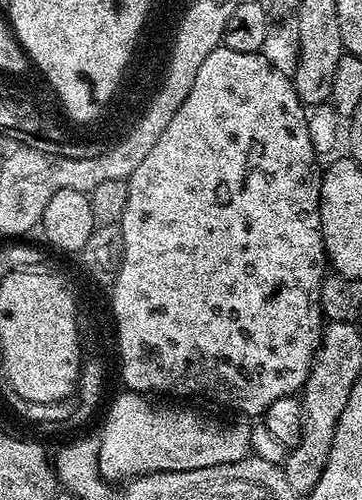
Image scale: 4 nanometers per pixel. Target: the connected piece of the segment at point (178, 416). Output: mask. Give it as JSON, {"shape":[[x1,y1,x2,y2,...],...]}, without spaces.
{"shape":[[133,391,122,394,110,405,106,422,102,425,102,437,98,443,98,469,102,477,111,483,125,483,145,473,171,473,172,471,192,471,200,467,216,467,224,463,236,463,251,456,250,429,246,425,229,425,190,409,177,409,174,405,153,405,149,396]]}

